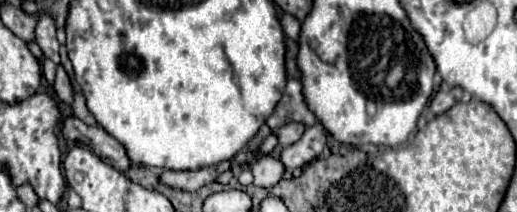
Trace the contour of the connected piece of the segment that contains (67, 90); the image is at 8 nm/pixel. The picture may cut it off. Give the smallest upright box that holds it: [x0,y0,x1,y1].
[54,65,74,103]

